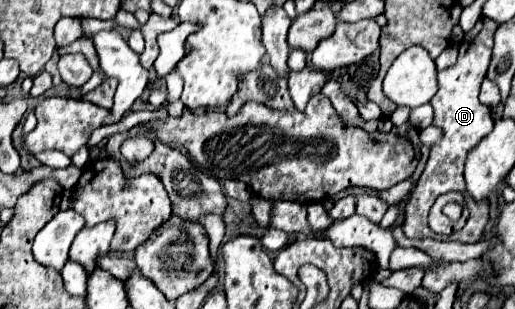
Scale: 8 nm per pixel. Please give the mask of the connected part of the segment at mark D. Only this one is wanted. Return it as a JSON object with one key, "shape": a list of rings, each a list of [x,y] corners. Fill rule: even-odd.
{"shape":[[[481,17],[477,21],[477,25],[465,33],[465,39],[459,47],[459,59],[453,67],[439,71],[437,81],[439,81],[439,91],[435,93],[435,97],[431,99],[431,105],[435,109],[435,117],[433,117],[433,125],[443,129],[443,141],[433,145],[431,155],[427,159],[427,165],[417,181],[417,187],[411,193],[411,201],[405,207],[405,223],[403,223],[403,231],[407,237],[411,239],[421,239],[421,237],[431,237],[435,241],[461,241],[461,243],[477,243],[481,239],[483,227],[487,223],[489,217],[489,205],[483,203],[475,203],[467,189],[465,189],[465,181],[463,181],[463,163],[467,157],[467,151],[477,145],[491,129],[493,129],[493,117],[491,117],[491,109],[487,105],[483,105],[477,95],[479,95],[479,85],[485,79],[485,73],[489,69],[489,61],[491,61],[491,49],[493,49],[493,33],[499,25],[489,19],[489,17]],[[449,191],[459,191],[465,197],[465,203],[471,211],[467,223],[463,229],[451,233],[451,235],[439,235],[435,231],[431,231],[431,227],[427,225],[427,215],[429,215],[429,207],[435,203],[435,199],[443,193]]]}

